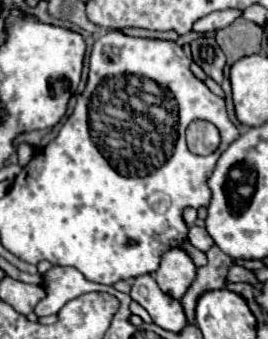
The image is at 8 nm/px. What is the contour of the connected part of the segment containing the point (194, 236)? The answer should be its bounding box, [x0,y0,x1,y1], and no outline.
[188,226,214,252]

